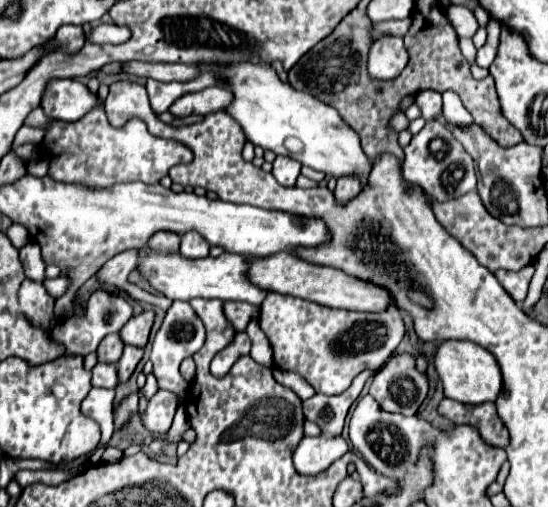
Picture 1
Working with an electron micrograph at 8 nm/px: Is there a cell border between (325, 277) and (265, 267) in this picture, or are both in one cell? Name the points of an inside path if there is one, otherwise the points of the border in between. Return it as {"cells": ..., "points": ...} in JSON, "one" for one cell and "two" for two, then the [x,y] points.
{"cells":"one","points":[[294,270]]}

